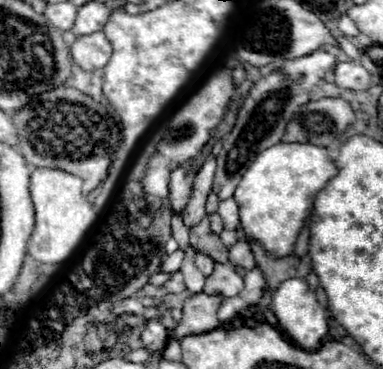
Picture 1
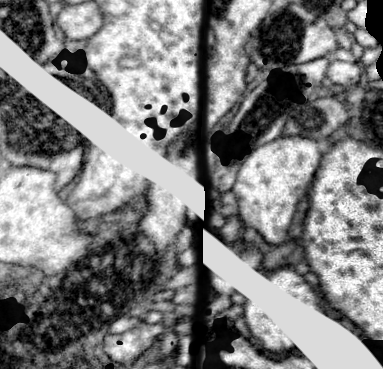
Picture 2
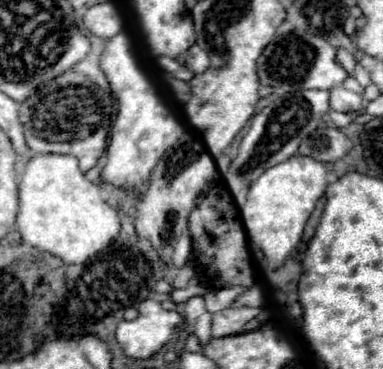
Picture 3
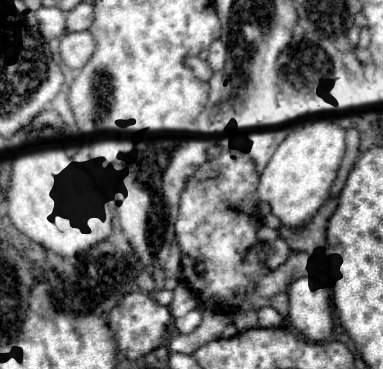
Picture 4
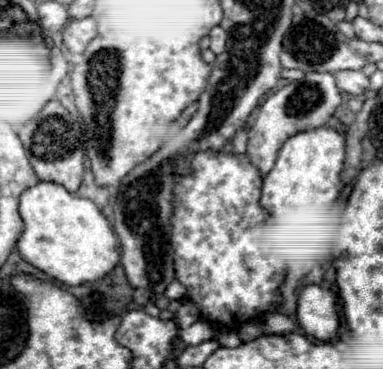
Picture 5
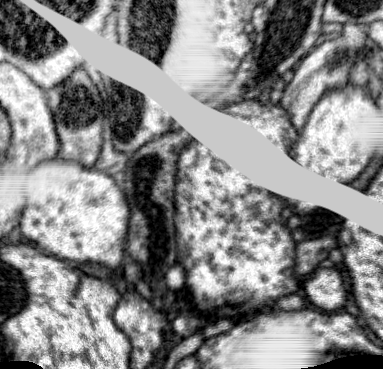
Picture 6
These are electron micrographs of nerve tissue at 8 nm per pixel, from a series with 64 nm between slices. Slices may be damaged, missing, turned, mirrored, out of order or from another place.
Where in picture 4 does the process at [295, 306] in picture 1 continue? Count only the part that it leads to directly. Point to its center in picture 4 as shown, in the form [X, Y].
[309, 302]

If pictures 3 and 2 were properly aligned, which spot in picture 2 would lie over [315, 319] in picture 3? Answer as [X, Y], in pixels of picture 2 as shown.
[332, 280]

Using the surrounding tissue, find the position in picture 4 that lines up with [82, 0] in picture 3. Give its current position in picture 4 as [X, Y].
[52, 31]

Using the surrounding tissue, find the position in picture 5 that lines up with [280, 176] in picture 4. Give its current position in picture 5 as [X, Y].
[280, 189]

